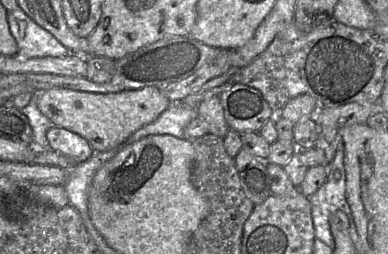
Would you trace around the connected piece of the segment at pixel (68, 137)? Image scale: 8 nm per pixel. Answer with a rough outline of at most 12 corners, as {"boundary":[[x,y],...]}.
{"boundary":[[61,127],[46,137],[50,149],[73,163],[94,152],[87,140]]}

